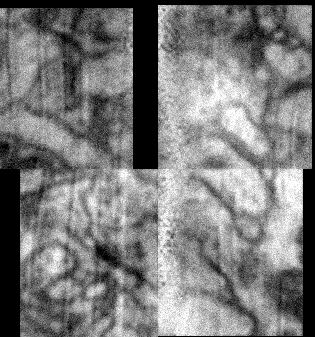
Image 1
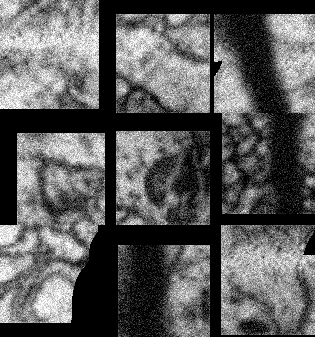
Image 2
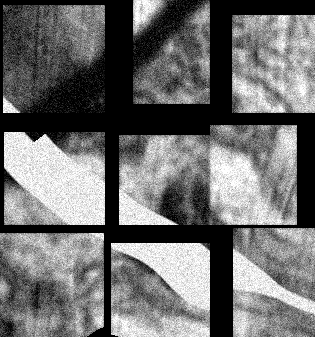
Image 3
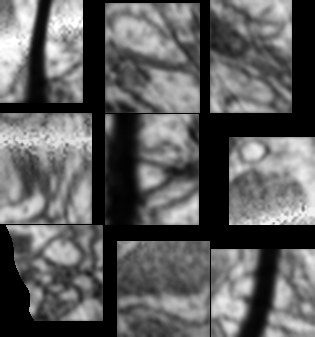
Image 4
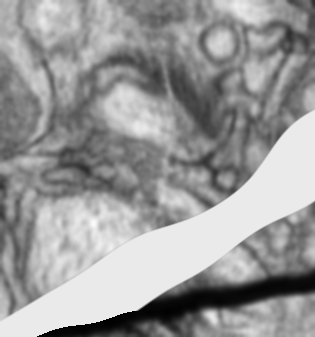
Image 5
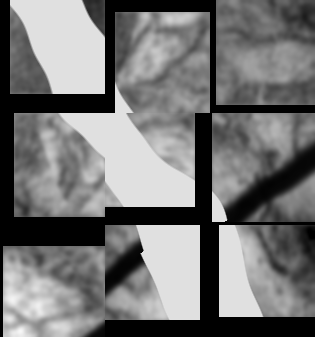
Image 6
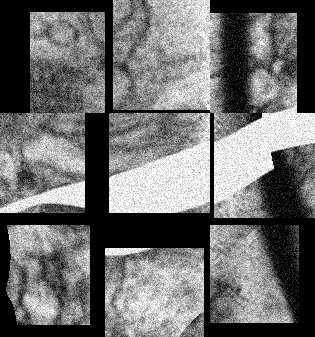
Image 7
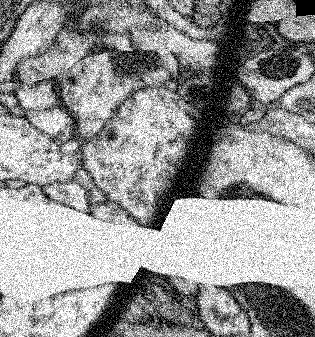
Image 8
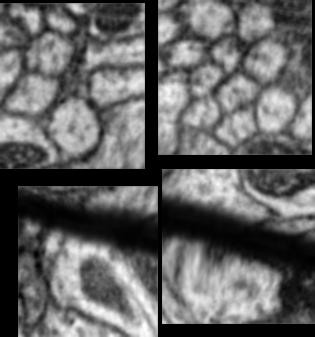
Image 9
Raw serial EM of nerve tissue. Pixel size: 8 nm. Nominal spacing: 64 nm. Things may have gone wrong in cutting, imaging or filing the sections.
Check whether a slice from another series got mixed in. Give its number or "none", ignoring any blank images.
9

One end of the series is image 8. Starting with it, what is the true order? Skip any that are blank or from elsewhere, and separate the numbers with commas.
8, 6, 2, 3, 5, 4, 7, 1

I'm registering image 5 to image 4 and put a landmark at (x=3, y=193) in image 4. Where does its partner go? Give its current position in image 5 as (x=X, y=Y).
(x=170, y=127)

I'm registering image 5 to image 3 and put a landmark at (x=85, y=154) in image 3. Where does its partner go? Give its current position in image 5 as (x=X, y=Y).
(x=83, y=192)

